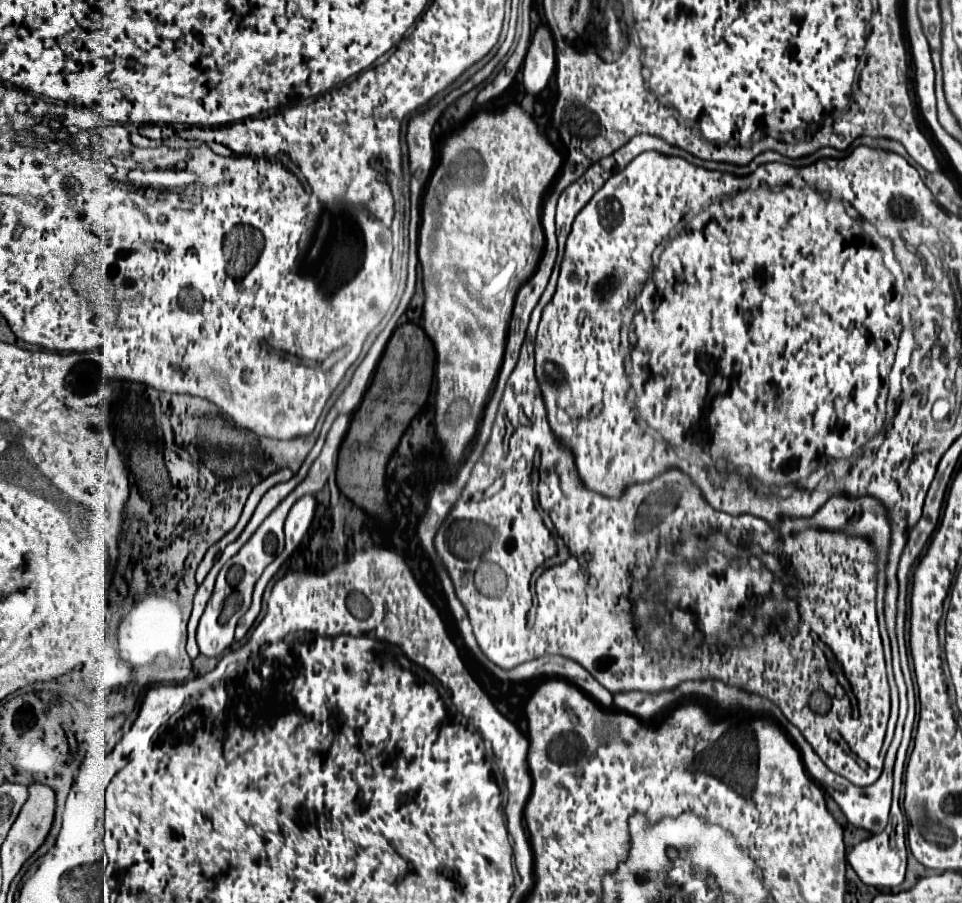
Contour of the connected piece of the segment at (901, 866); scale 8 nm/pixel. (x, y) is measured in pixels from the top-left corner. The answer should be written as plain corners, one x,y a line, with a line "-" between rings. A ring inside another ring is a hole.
891,805
891,817
892,823
889,823
882,833
872,835
872,837
860,841
846,855
848,863
852,865
852,869
860,877
860,881
866,883
866,885
874,885
874,887
896,887
896,885
900,885
904,881
907,868
908,847
906,843
905,815
900,805
896,805
896,807
-
894,811
900,811
900,813
898,815
892,815

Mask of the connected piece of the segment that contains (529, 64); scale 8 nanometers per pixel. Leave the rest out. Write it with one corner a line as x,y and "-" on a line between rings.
538,27
532,35
522,67
522,83
528,95
538,95
554,73
554,39
548,27

